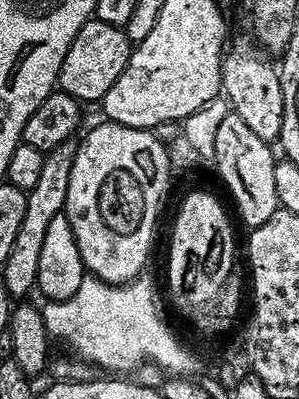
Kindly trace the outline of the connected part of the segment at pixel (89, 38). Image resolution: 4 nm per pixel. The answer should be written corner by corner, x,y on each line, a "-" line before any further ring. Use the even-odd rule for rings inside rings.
91,17
87,23
80,25
80,33
72,37
72,45
68,45
68,53
64,53
64,65
60,65
57,90
68,93
83,105
97,104
106,96
108,89
116,85
120,73
124,73
131,50
132,45
123,28

